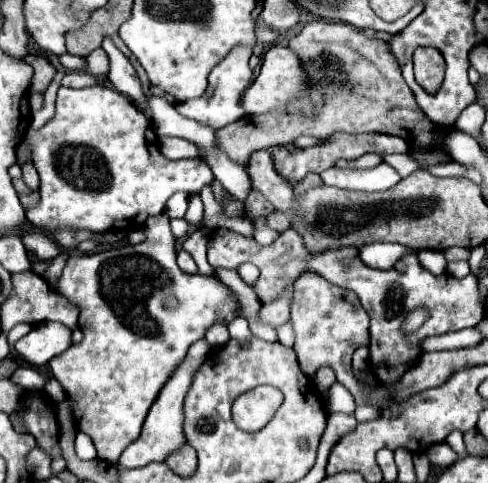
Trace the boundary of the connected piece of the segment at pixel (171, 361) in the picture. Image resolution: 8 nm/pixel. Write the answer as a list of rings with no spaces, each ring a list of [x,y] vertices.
[[[165,214],[149,218],[143,230],[147,240],[141,244],[115,246],[95,254],[71,254],[57,280],[57,292],[69,298],[79,308],[80,315],[82,312],[78,323],[83,330],[83,340],[55,356],[49,368],[53,378],[59,380],[75,402],[73,416],[77,430],[89,434],[97,456],[111,464],[117,462],[127,444],[139,438],[147,410],[163,388],[163,382],[167,382],[175,366],[185,358],[189,346],[201,340],[213,324],[231,324],[239,316],[239,302],[223,282],[215,276],[185,274],[177,266],[175,250],[171,250],[173,232]]]

